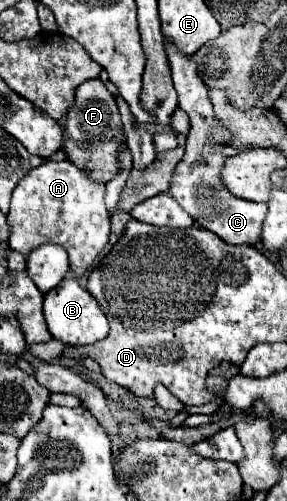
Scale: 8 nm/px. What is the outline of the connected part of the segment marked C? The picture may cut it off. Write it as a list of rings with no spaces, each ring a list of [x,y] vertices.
[[[164,38],[164,50],[168,56],[174,88],[178,92],[178,108],[190,116],[190,124],[192,124],[188,132],[188,140],[186,140],[186,154],[184,154],[184,160],[176,168],[170,194],[196,220],[198,226],[218,234],[226,244],[254,246],[256,242],[260,242],[262,220],[266,216],[266,204],[250,204],[248,200],[238,200],[230,196],[222,188],[222,184],[218,184],[218,172],[220,172],[222,160],[226,160],[226,156],[220,150],[230,140],[230,134],[212,116],[208,88],[198,76],[198,64],[190,60],[190,56],[180,52],[170,38]]]

